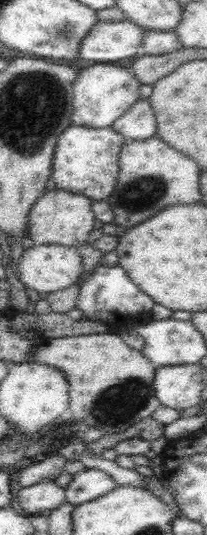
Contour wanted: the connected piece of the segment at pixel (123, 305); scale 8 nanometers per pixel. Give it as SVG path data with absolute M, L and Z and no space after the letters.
M102 264L93 268L93 273L86 282L79 286L79 301L76 309L84 313L83 319L106 322L110 315L136 315L147 313L153 309L155 302L146 295L128 276L126 270L118 265Z

